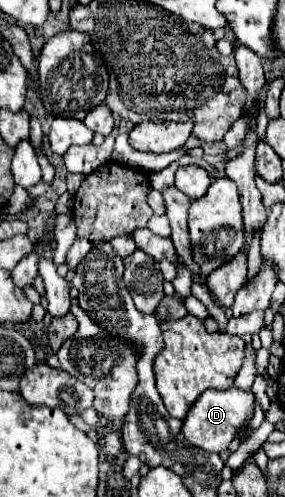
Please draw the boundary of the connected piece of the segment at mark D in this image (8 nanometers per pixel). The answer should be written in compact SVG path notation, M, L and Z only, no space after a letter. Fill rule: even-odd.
M226 389L226 391L204 391L198 401L190 407L186 419L182 421L182 435L190 445L196 445L208 453L226 451L234 435L246 427L254 413L254 393L242 389Z

